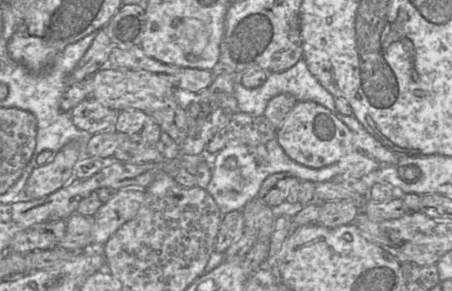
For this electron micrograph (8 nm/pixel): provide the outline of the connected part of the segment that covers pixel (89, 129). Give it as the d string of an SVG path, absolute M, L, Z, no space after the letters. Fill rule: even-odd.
M90 97L75 106L70 114L73 124L78 129L86 135L94 135L113 130L118 112Z

